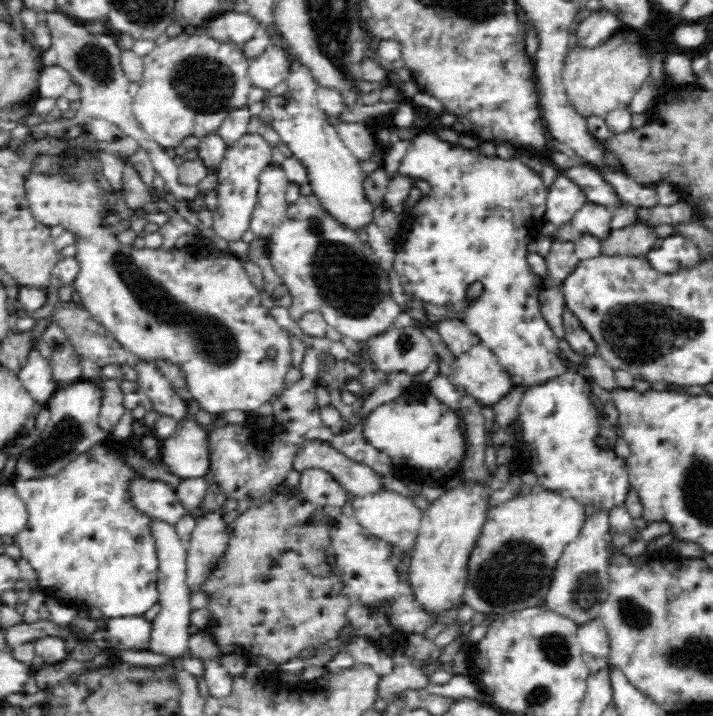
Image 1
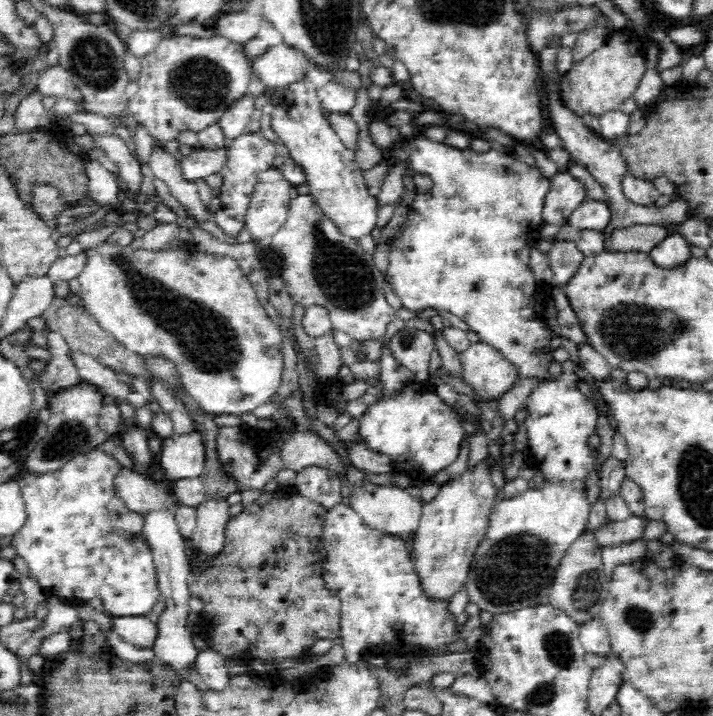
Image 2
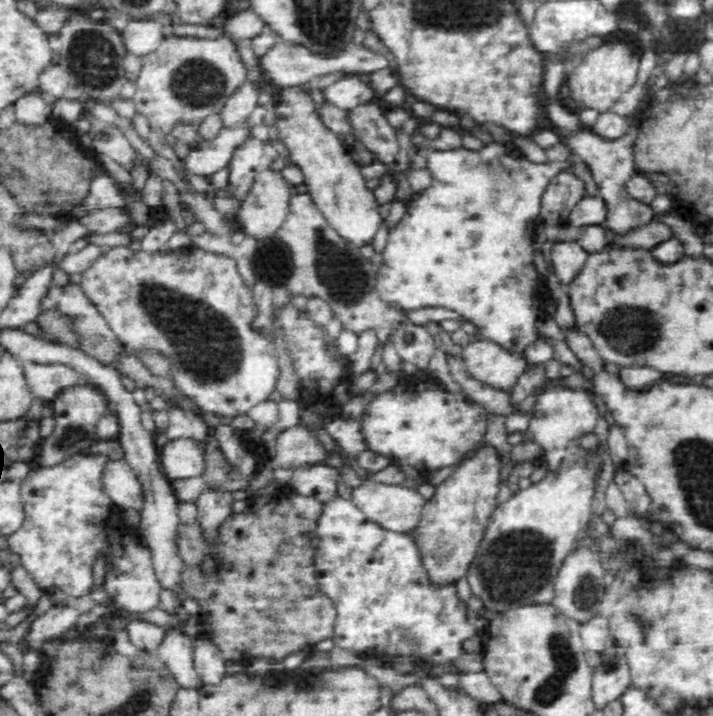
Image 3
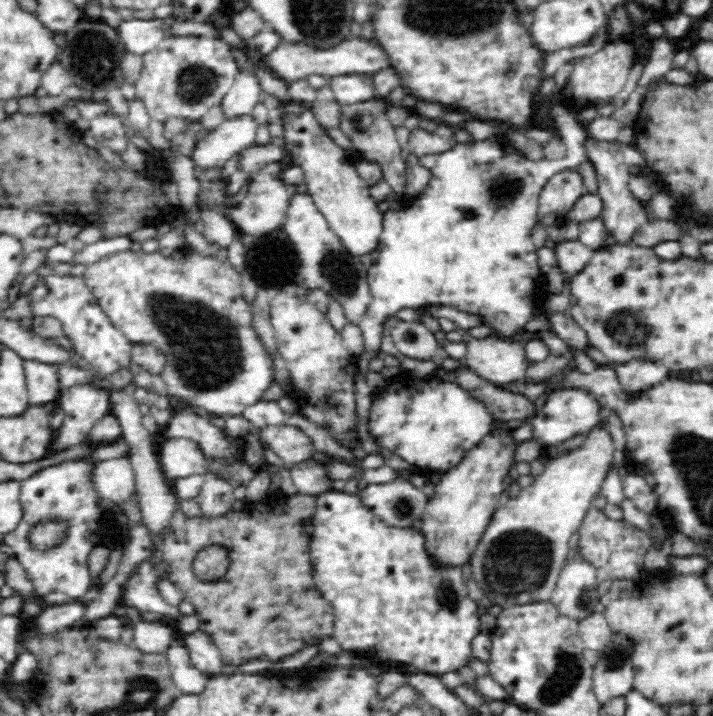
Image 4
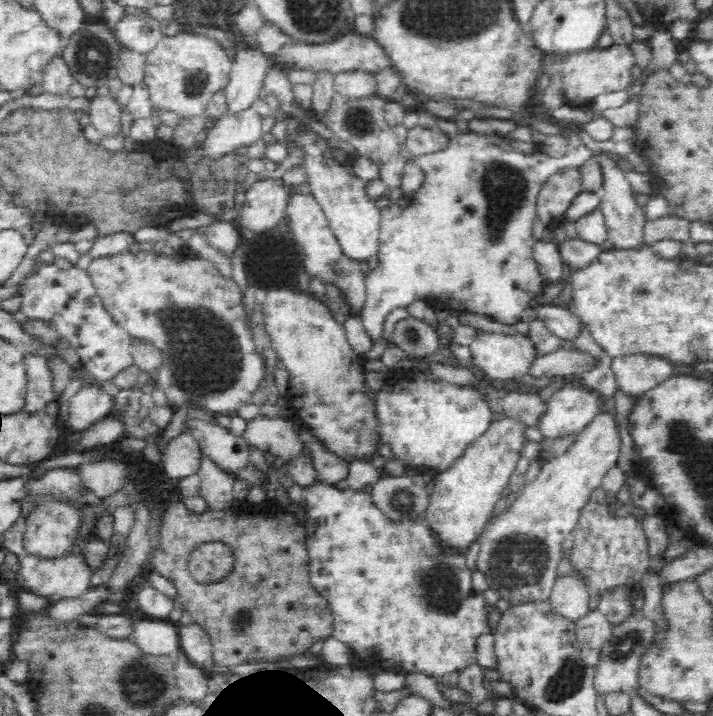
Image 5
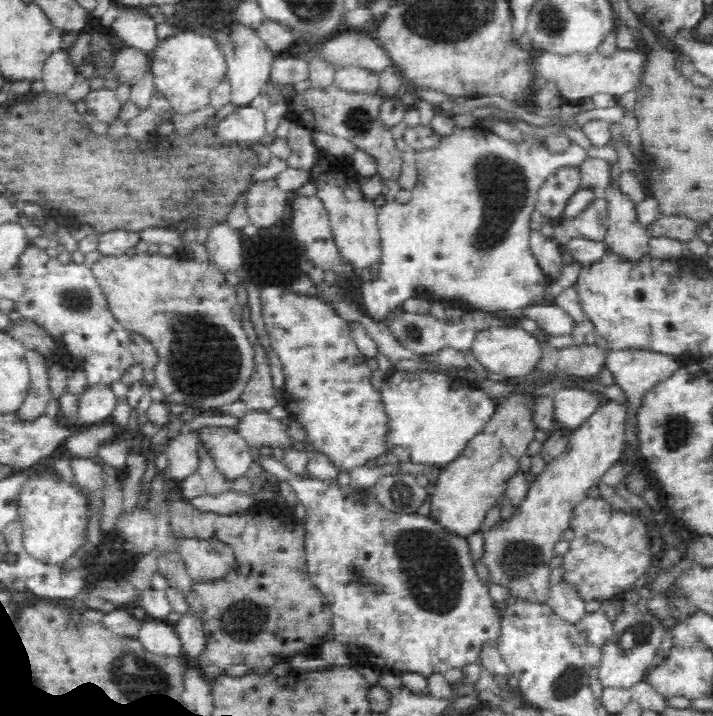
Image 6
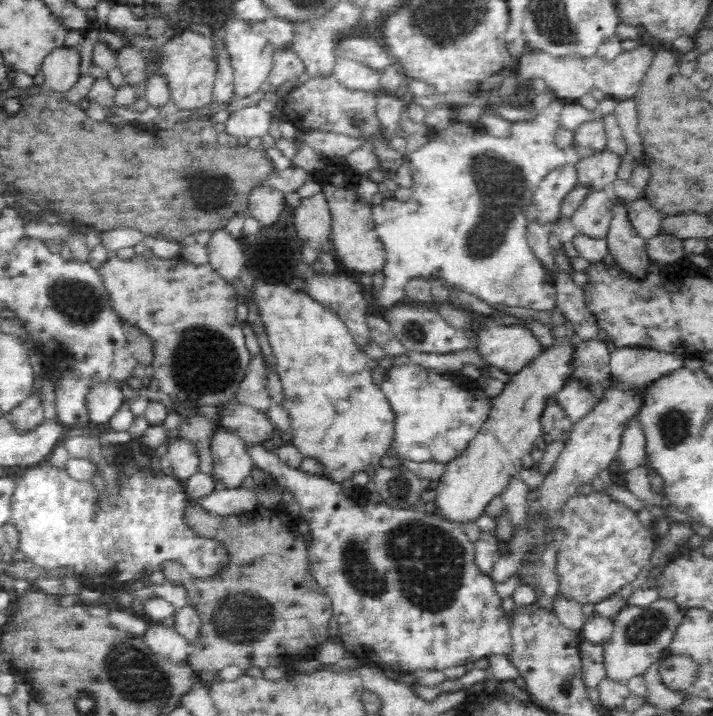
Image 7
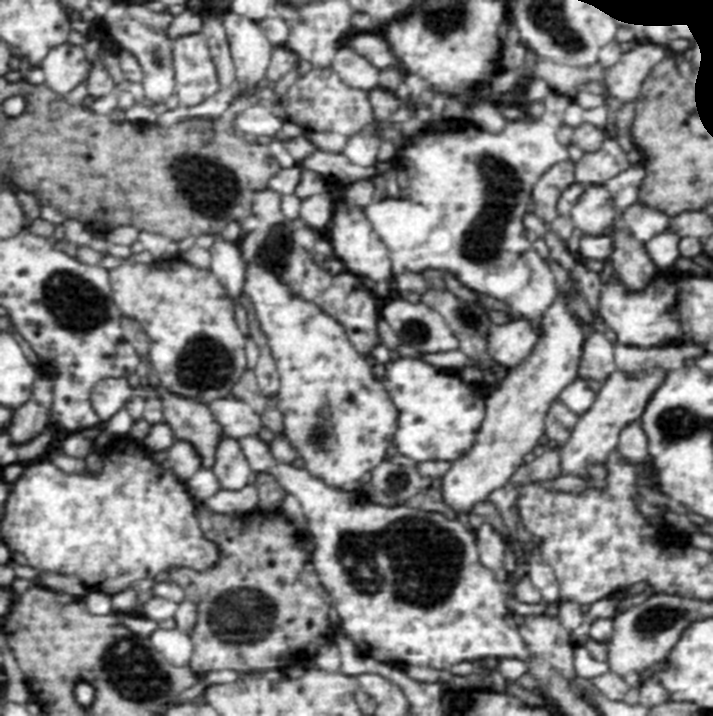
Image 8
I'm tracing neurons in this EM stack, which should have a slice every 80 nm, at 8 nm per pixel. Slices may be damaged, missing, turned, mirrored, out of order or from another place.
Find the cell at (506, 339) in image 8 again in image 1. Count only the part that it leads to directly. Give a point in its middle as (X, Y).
(477, 372)

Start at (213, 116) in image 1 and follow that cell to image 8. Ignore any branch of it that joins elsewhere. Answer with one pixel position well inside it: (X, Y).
(197, 79)

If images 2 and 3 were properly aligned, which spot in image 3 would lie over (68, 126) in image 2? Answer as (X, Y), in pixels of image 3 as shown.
(68, 126)

